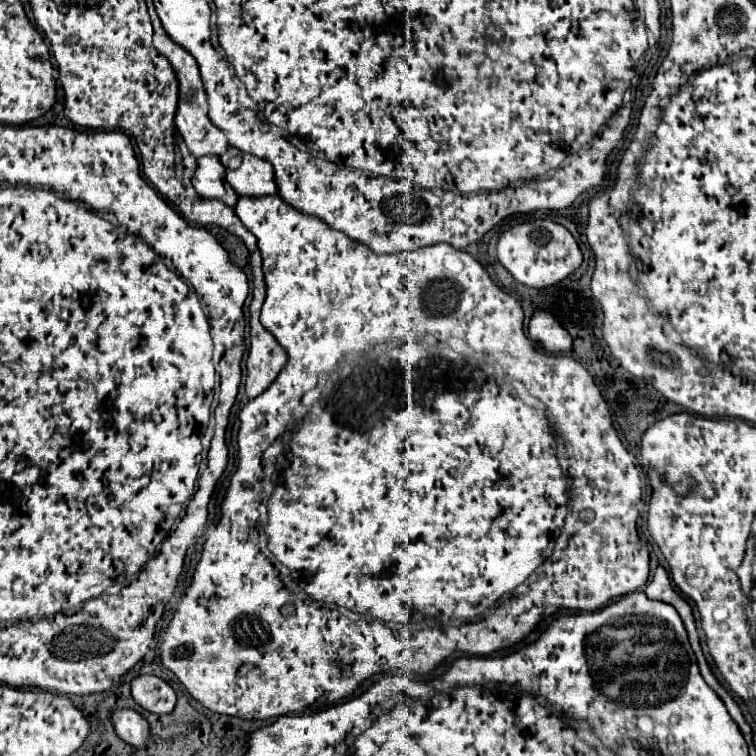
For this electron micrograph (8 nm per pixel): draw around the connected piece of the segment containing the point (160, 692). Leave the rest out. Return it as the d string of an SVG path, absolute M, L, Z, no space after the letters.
M138 675L136 679L132 679L130 693L142 709L158 715L170 713L176 705L174 689L156 675Z

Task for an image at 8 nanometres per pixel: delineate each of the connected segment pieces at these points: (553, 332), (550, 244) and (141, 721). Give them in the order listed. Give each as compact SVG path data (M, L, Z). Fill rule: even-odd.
M536 311L532 315L528 333L548 353L568 353L572 349L570 333L548 311Z
M546 219L526 221L502 233L496 251L498 261L512 273L512 277L534 289L544 289L560 283L582 265L582 251L570 231Z
M112 709L110 721L114 725L116 735L134 747L144 747L150 739L148 721L134 709Z

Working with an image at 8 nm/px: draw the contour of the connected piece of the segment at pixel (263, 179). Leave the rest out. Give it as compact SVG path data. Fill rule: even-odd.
M234 147L222 153L220 161L226 167L226 181L234 187L238 195L262 197L262 195L278 193L276 183L274 183L274 169L268 161L248 155L248 153L238 153ZM234 155L242 155L242 163L238 169L228 167L228 159Z

